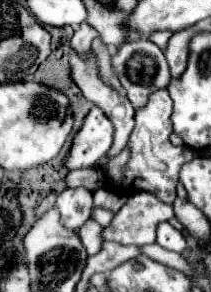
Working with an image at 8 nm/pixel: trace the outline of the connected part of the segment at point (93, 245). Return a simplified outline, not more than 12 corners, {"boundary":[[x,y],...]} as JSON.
{"boundary":[[87,221],[79,231],[87,255],[101,249],[101,227],[95,221]]}

